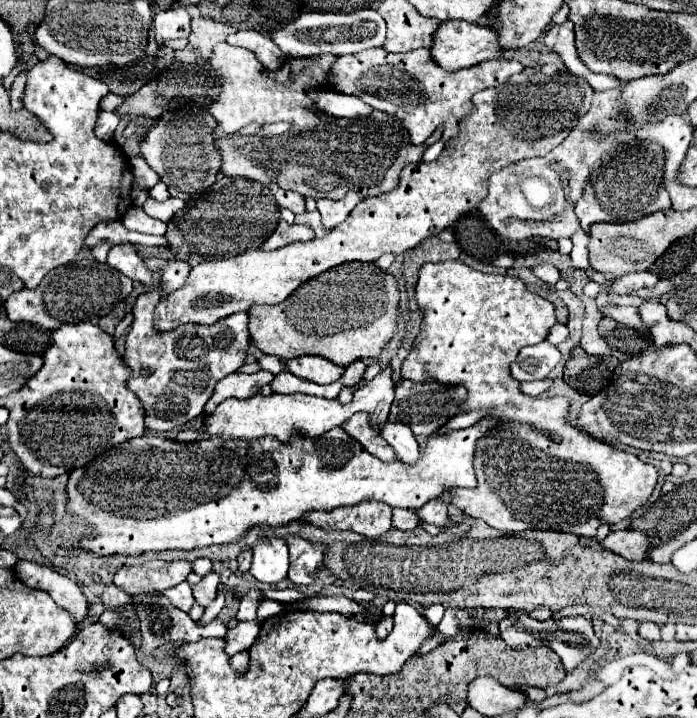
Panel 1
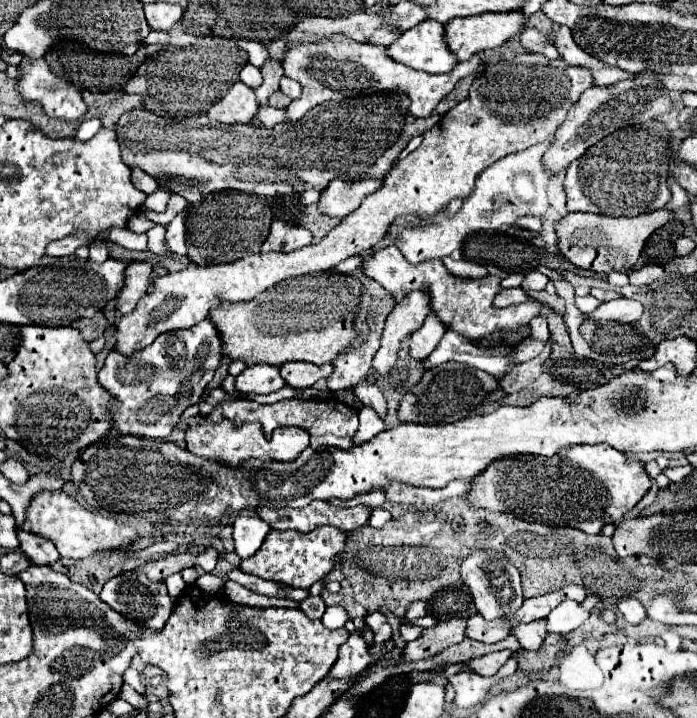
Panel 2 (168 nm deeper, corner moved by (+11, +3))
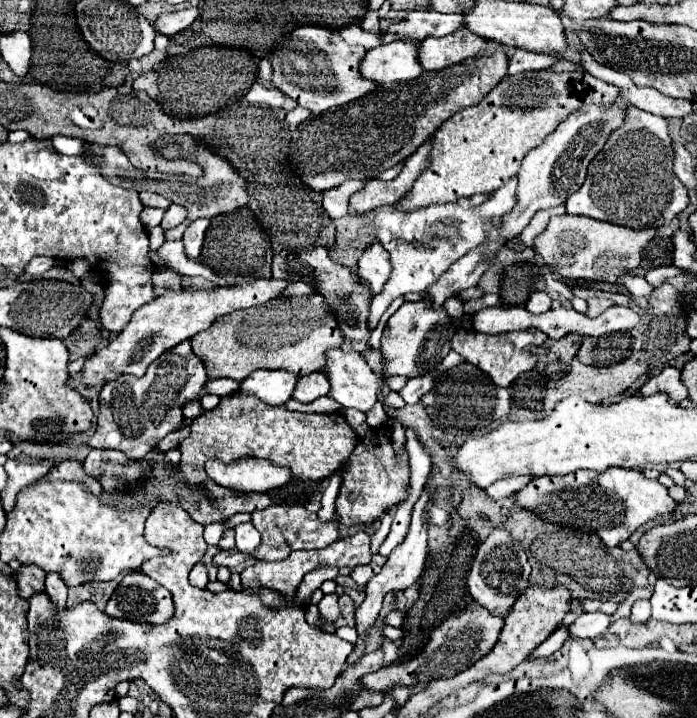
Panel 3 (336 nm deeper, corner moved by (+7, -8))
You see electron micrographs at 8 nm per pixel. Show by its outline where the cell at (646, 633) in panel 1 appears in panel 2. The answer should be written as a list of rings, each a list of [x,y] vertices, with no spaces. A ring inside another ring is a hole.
[[[627,598],[619,602],[619,610],[629,624],[641,624],[645,620],[645,608],[637,598]]]

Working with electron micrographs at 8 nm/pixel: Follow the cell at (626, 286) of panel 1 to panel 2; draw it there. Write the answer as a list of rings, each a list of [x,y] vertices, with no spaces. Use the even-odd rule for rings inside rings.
[[[643,266],[641,270],[633,270],[627,274],[631,284],[651,284],[663,276],[663,266]]]

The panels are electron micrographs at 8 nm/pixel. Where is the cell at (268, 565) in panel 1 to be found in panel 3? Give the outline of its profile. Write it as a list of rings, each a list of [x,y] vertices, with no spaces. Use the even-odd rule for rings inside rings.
[[[253,523],[237,525],[235,527],[235,539],[237,539],[237,549],[243,553],[251,553],[261,543],[261,535],[255,531]]]

